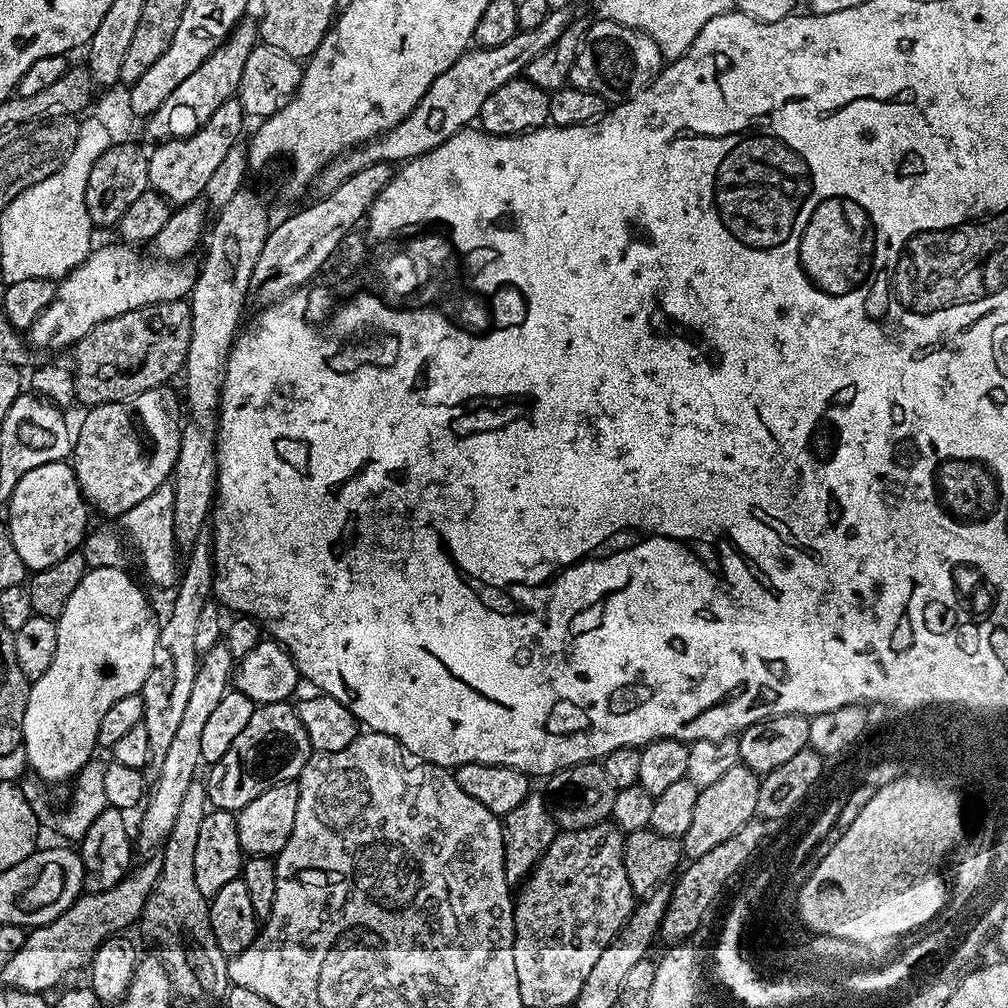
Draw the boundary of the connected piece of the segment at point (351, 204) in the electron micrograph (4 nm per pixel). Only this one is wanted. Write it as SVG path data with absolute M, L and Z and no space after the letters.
M393 165L366 166L358 170L358 174L352 174L346 182L342 182L338 190L316 198L313 204L306 205L301 212L286 217L277 228L275 225L262 246L262 254L258 254L258 262L254 262L248 287L251 307L253 304L256 310L263 310L288 293L303 289L307 280L314 279L319 274L320 267L339 250L348 231L367 217L372 203L376 201L378 194L382 194L382 190L386 190L393 175Z

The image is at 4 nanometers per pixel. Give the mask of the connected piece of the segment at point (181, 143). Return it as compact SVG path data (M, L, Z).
M233 98L222 102L214 114L197 132L177 140L166 140L155 145L156 149L148 156L148 183L151 191L159 192L165 200L179 206L201 199L206 182L218 170L222 158L241 139L240 131L244 128L246 117L239 99Z

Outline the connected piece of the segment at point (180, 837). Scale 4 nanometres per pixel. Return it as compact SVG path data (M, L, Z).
M194 782L182 797L182 806L178 809L174 830L170 830L163 846L160 876L156 879L152 893L148 895L148 901L138 921L138 928L144 931L145 938L156 943L155 951L169 974L173 993L179 999L181 996L192 1004L212 1004L215 1000L223 1001L230 987L229 957L225 956L214 938L214 930L210 926L209 897L204 896L202 890L198 890L198 882L194 882L194 846L198 842L198 829L202 826L202 818L209 810L207 787L203 783Z

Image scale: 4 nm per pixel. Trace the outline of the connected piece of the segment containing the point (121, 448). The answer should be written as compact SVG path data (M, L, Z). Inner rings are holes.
M171 387L151 388L137 396L131 396L127 402L110 402L109 404L93 404L87 409L80 429L75 429L74 443L70 448L70 463L80 493L93 509L96 508L104 516L123 518L125 514L142 498L150 498L154 490L169 483L172 467L176 464L180 449L181 417L176 417L172 407L176 404L176 396Z

